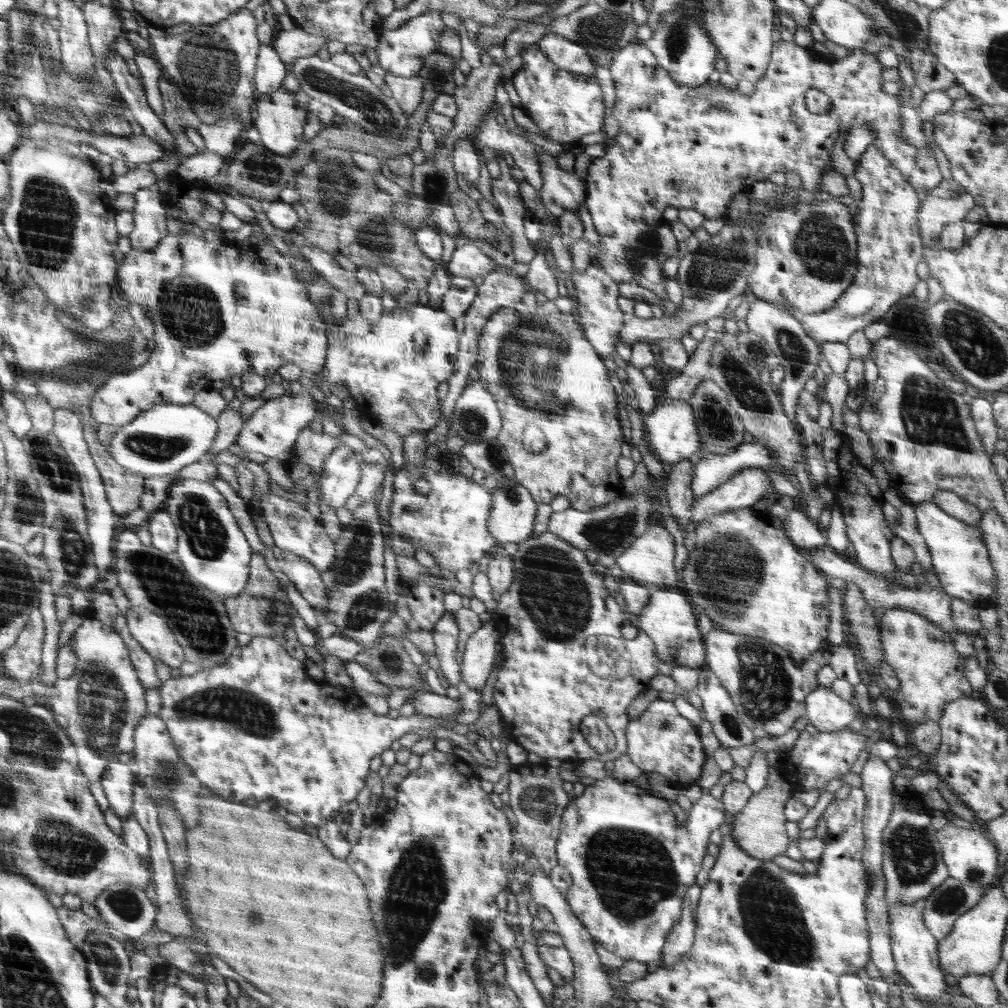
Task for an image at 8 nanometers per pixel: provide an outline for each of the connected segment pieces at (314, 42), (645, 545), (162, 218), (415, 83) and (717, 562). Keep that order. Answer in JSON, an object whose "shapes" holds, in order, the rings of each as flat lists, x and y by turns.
{"shapes":[[[297,27,294,30,279,29,271,45,279,59,290,68,297,58,316,55,329,41,330,39,324,35,310,35]],[[656,523,649,526,646,532,634,541,634,544,616,558,616,564,623,570,625,577,646,586,651,592,666,586,674,586,678,582,678,574,674,567,674,539,668,529]],[[157,184,137,190,134,198,134,230,127,238,134,252,150,252,168,235,166,216,170,211,162,205]],[[387,73,385,76,385,84,390,88,391,97,396,100,397,105,408,116,422,102,423,82,420,75,406,78]],[[744,507,701,520,695,526,696,545,689,552,680,572,682,584,698,616,700,612,706,614,713,624,719,624,728,632,760,636,787,650,794,662,802,662,807,656,818,652,820,645,828,638,830,579,804,557,783,528,775,528,768,521,770,517,769,513,755,514,750,507]]]}

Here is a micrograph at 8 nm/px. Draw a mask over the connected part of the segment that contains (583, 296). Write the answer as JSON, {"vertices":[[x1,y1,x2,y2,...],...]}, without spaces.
{"vertices":[[589,264,582,273,572,268,572,282,576,289,578,316,580,316,585,337,594,347,594,350,604,358,613,358,616,343,619,341,619,332,626,321,626,316,618,307,620,297,619,284,602,269]]}

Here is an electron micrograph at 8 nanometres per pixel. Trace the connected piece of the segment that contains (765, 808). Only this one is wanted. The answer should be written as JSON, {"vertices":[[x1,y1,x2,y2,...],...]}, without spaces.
{"vertices":[[770,767,766,787,760,792,753,793,745,807,735,814,735,820,731,826,732,839,746,855,762,861,770,861,775,856,785,855,790,840,784,826,786,817,783,810,792,793,792,778,785,774,784,769]]}

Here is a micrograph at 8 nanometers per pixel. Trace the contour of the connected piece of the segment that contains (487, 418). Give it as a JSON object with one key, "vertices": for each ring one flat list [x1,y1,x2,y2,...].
{"vertices":[[470,381,456,399,451,414,451,430,464,442,472,444,496,439,502,417,496,401,480,381]]}

